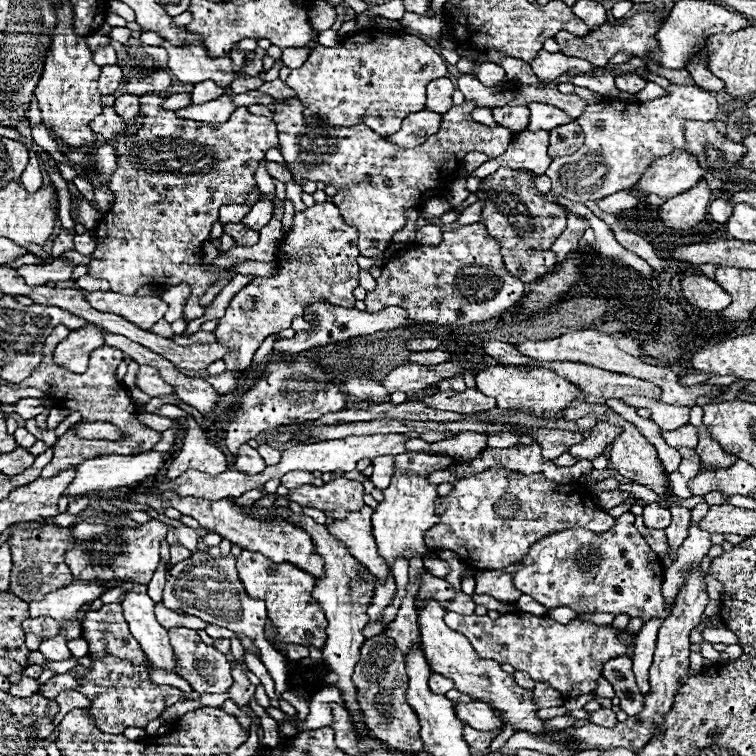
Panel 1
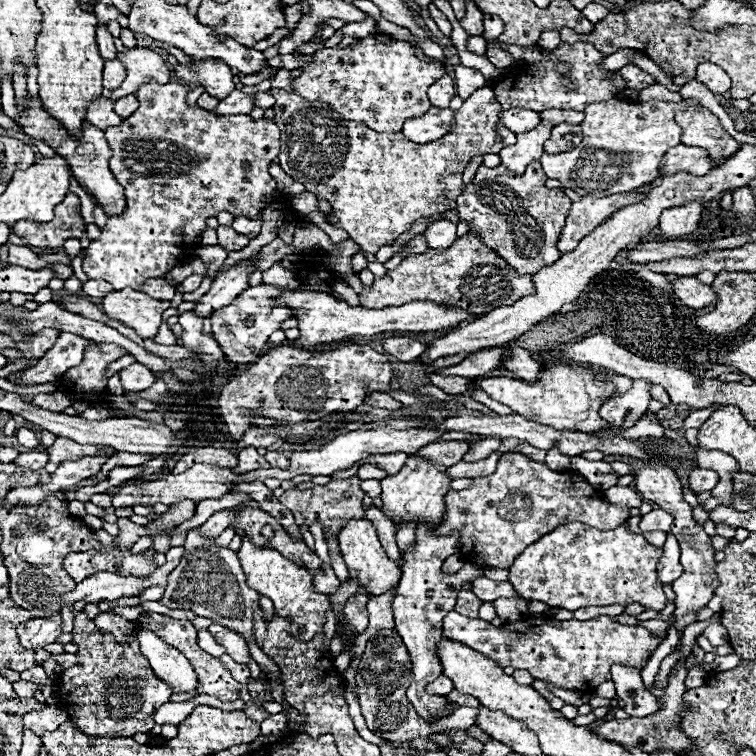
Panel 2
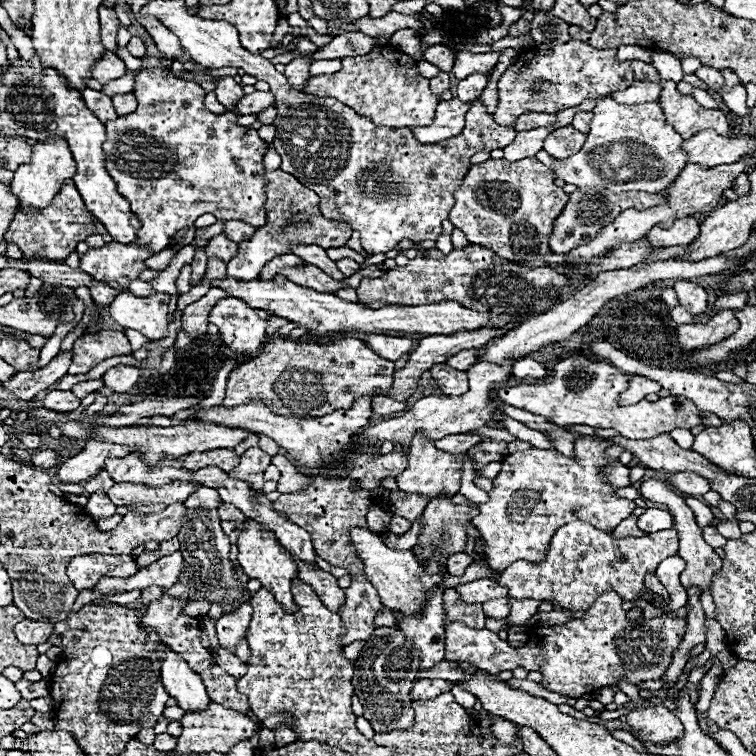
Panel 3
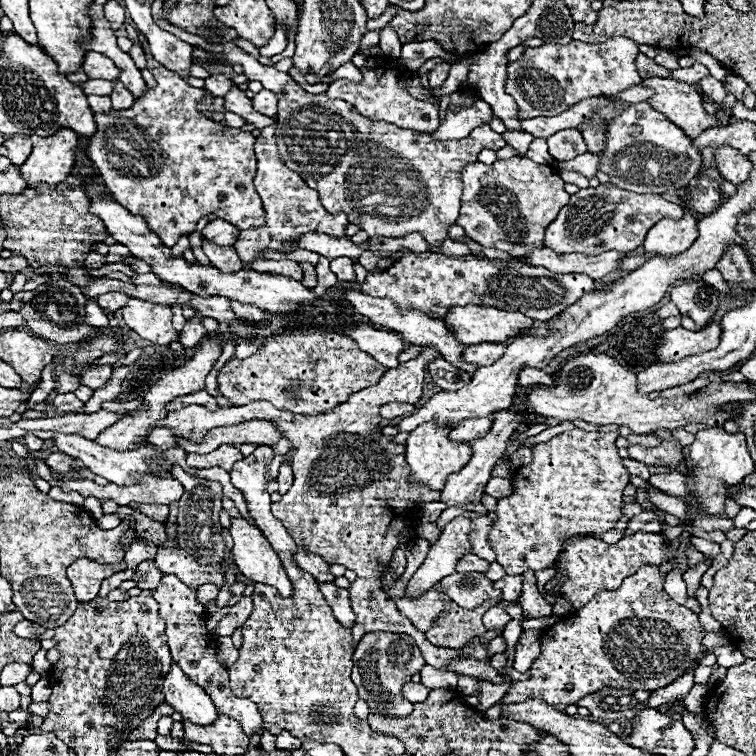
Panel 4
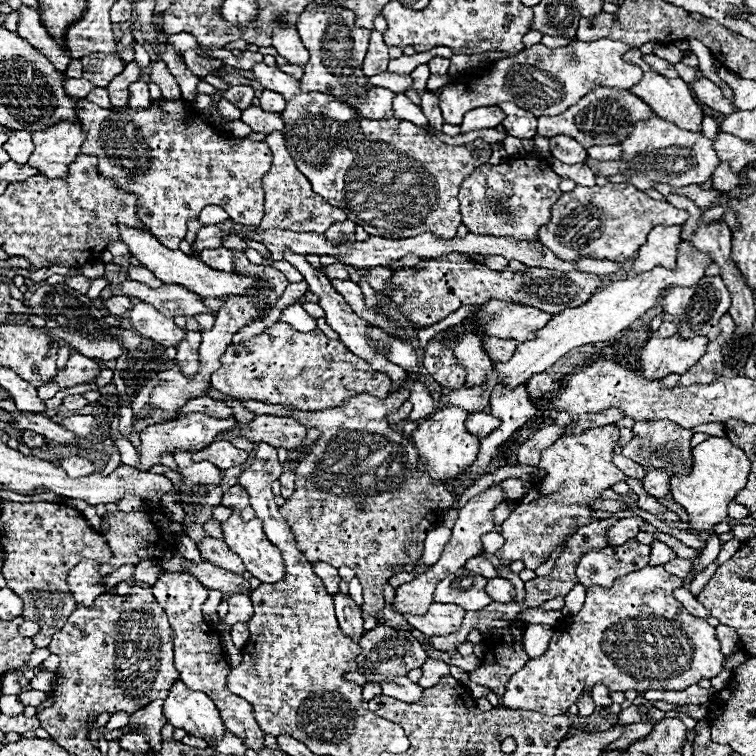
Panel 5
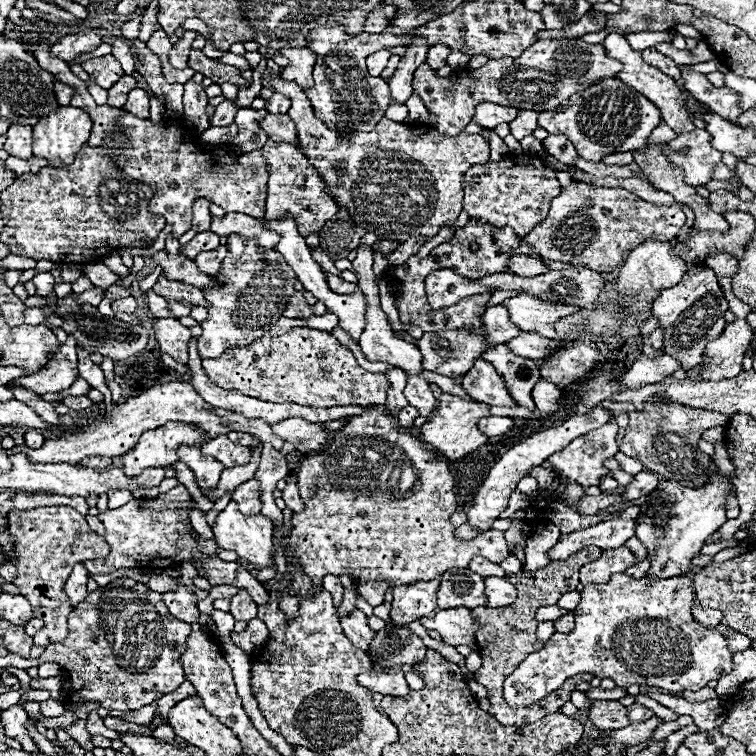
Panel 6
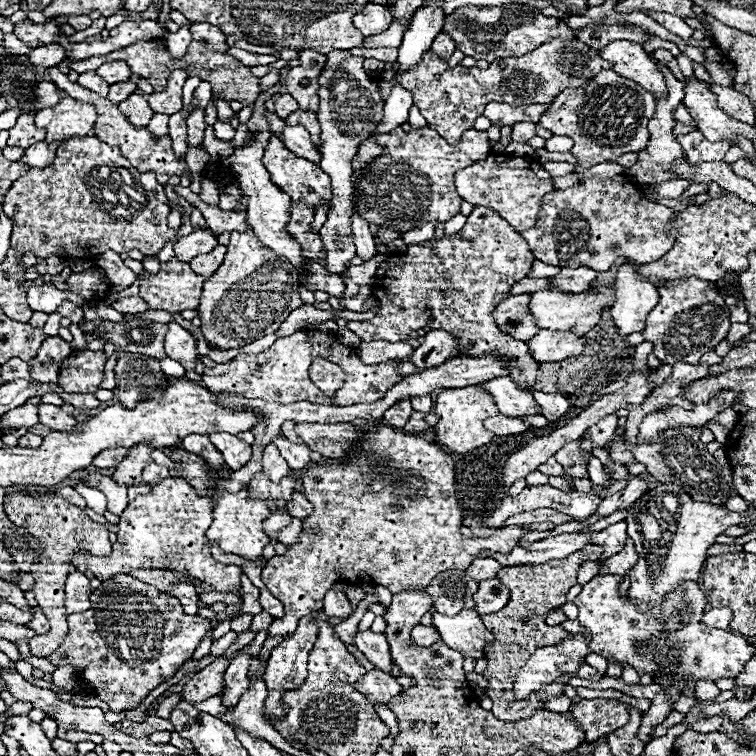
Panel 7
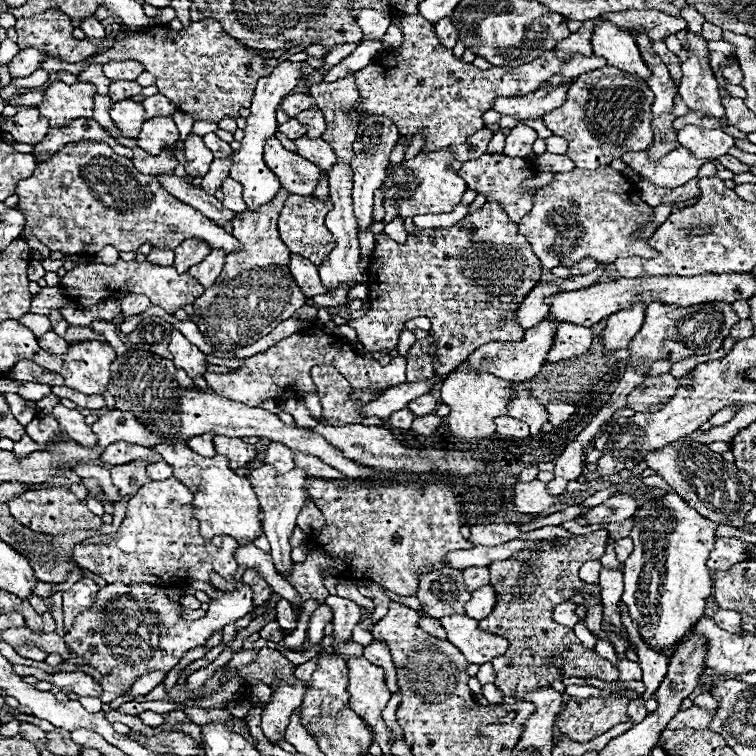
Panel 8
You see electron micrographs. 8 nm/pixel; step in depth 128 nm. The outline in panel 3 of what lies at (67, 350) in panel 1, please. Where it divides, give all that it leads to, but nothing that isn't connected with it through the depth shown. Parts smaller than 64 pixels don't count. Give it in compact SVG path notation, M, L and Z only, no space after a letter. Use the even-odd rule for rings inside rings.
M60 352L52 358L52 362L40 370L34 372L18 372L8 382L4 382L4 388L10 390L20 400L32 400L40 390L46 390L54 382L58 382L72 364L72 352Z

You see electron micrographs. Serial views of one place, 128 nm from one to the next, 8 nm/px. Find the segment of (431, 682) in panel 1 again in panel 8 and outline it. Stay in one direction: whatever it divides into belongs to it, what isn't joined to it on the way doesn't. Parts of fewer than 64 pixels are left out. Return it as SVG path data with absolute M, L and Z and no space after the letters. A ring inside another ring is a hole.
M348 658L350 668L350 706L372 726L374 742L388 754L390 746L390 728L382 720L382 710L390 700L390 690L384 680L384 670L380 666L370 664L366 658Z

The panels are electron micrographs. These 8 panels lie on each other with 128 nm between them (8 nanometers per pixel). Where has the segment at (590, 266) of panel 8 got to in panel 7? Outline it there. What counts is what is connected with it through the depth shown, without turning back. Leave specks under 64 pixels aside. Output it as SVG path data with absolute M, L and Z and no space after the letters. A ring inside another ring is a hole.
M580 266L580 268L562 268L560 274L552 276L550 282L554 288L564 290L564 292L574 292L578 294L580 290L590 290L596 286L596 276L598 272L588 268L588 266Z

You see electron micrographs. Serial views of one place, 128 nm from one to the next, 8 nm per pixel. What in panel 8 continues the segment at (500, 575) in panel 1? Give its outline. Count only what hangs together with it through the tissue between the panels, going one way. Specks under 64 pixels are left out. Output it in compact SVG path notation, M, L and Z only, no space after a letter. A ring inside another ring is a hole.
M444 568L420 578L418 598L422 602L422 610L432 618L464 614L464 604L470 598L470 590L464 586L464 578L460 570Z

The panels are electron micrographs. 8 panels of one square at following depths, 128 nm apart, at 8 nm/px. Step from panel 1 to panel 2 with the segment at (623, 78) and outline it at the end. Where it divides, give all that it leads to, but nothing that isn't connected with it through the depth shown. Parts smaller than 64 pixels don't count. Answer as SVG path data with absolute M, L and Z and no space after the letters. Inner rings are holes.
M624 66L618 70L620 76L626 80L626 88L632 88L632 90L642 90L642 88L648 88L650 84L654 84L654 78L646 72L642 72L640 68L636 66Z

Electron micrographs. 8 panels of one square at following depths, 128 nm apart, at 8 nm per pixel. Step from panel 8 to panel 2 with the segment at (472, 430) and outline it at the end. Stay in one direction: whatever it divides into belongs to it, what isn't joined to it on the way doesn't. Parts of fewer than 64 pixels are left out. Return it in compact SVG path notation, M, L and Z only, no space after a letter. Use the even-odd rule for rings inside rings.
M410 456L404 468L390 478L384 478L382 484L382 512L388 520L398 520L396 526L400 528L408 520L414 520L416 524L430 524L438 526L444 514L444 494L450 490L452 478L446 476L446 466L442 464L430 464L422 458Z

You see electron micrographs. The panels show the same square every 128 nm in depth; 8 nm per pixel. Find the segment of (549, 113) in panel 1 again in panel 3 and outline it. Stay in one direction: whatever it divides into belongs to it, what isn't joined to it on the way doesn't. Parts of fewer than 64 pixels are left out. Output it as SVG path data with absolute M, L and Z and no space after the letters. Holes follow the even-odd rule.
M578 112L574 116L574 120L572 120L572 126L576 126L576 130L580 130L580 132L586 134L590 120L592 120L592 112Z

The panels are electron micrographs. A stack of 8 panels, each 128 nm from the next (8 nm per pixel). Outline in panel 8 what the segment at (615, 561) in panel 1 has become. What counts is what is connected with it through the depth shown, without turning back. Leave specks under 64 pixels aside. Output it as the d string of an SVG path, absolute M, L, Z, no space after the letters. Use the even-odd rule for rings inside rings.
M490 584L482 586L482 588L472 592L470 602L466 604L466 616L474 618L474 620L482 620L482 618L486 618L492 612L496 602L498 602L498 598L496 598L494 588Z

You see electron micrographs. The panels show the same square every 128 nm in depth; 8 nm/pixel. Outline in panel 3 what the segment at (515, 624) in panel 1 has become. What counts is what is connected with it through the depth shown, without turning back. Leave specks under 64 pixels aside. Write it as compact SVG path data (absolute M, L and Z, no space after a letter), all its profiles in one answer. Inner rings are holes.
M604 592L584 618L570 620L560 626L530 628L528 642L522 648L510 646L508 641L500 640L498 634L488 628L468 628L462 622L452 622L446 626L446 660L468 662L486 672L514 670L518 666L538 670L544 676L542 686L546 690L578 698L598 688L618 684L620 676L626 676L636 684L662 678L684 632L684 618L658 616L646 622L626 620L618 594Z

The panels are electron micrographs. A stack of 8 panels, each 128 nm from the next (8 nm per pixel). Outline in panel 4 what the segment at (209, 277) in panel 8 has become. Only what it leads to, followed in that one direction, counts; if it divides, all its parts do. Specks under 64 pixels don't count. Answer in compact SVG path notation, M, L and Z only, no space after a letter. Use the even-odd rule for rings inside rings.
M202 242L204 254L210 258L210 264L224 272L236 272L242 270L242 262L234 250L234 246L216 246L214 242Z

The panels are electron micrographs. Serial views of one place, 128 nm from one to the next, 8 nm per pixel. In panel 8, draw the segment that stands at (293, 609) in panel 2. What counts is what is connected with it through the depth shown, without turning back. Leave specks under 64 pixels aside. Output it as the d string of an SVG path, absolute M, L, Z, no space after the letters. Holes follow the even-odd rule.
M172 440L172 442L160 442L154 446L164 456L164 462L168 462L174 468L174 476L186 484L194 494L194 516L200 522L200 534L204 538L214 536L232 536L236 542L252 544L262 534L262 526L258 520L260 504L256 498L256 492L246 476L236 476L228 468L228 460L224 456L204 458L192 450L188 450L186 442Z

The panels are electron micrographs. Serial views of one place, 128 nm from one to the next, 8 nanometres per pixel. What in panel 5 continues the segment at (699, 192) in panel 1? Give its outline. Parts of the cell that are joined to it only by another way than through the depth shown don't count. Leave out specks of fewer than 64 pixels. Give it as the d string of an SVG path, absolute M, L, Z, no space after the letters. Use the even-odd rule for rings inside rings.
M654 226L648 234L648 242L640 246L636 258L634 258L634 272L646 272L654 266L664 268L676 268L676 256L678 256L678 244L682 226Z

